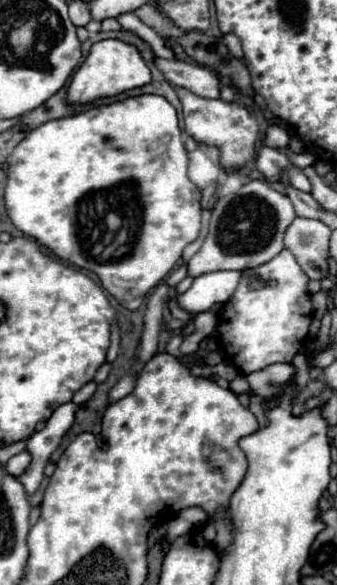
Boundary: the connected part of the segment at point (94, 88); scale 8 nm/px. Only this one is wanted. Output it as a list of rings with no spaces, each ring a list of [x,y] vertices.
[[[107,38],[107,40],[99,40],[91,46],[87,58],[73,74],[73,80],[71,80],[71,86],[67,92],[67,100],[77,102],[77,104],[87,104],[97,98],[117,96],[125,90],[139,88],[149,82],[151,82],[151,70],[147,66],[147,62],[143,60],[141,52],[135,46],[131,46],[119,38]]]

